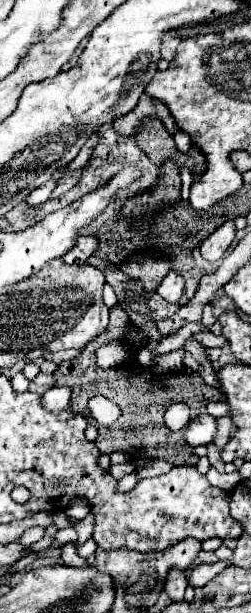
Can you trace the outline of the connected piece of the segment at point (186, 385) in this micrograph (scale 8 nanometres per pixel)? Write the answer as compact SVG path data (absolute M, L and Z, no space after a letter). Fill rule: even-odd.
M115 306L111 310L111 322L109 322L107 330L99 338L89 342L77 358L61 362L61 366L55 372L57 384L71 388L69 406L73 410L87 410L87 402L93 396L105 396L121 408L121 418L115 424L111 424L107 428L97 424L99 436L97 436L95 444L99 446L101 454L113 454L117 450L135 452L135 450L147 450L147 448L171 450L175 444L175 432L171 432L163 422L163 414L167 412L167 408L173 402L183 402L191 408L191 416L197 416L197 414L205 412L207 402L211 402L211 400L221 402L223 398L219 398L219 390L213 390L209 384L205 384L201 376L181 376L181 378L179 376L157 376L151 368L139 366L137 360L129 360L127 364L109 368L109 370L99 368L95 364L95 350L105 342L123 340L127 328L129 328L127 314L121 310L121 306ZM173 382L177 382L177 386L169 386ZM129 430L135 430L135 432L129 432Z

